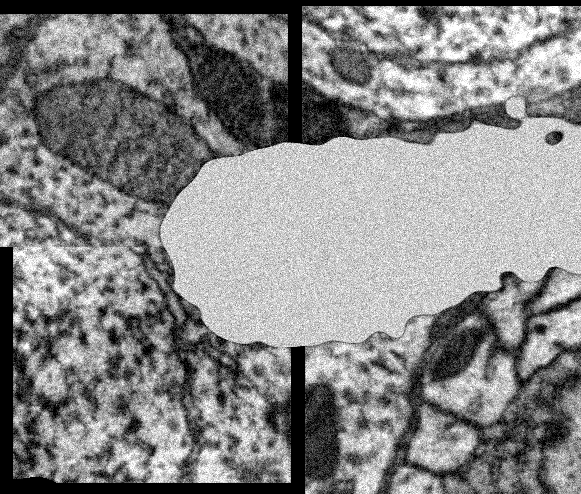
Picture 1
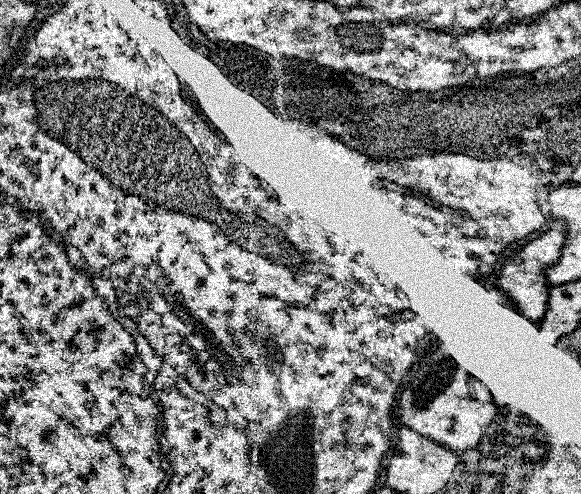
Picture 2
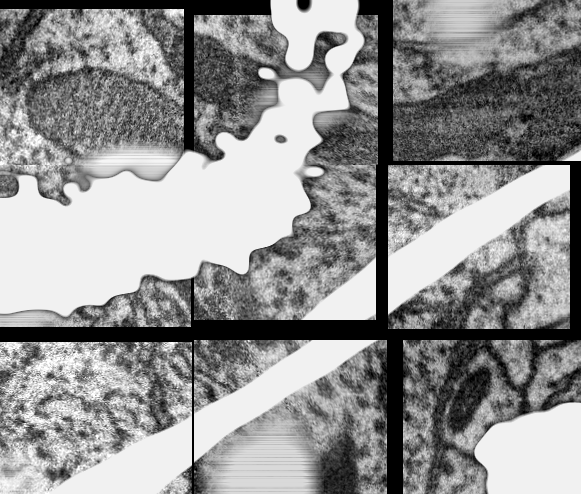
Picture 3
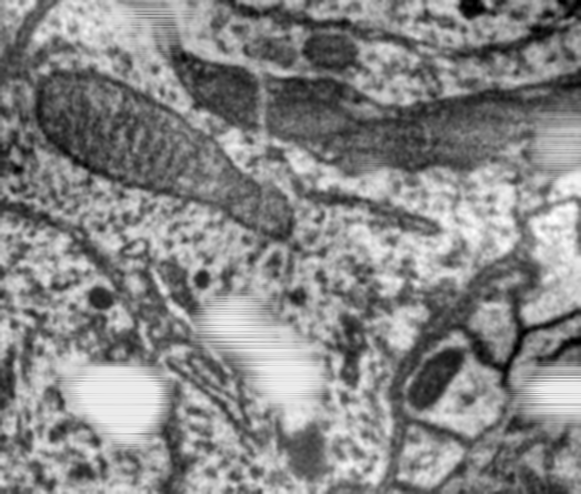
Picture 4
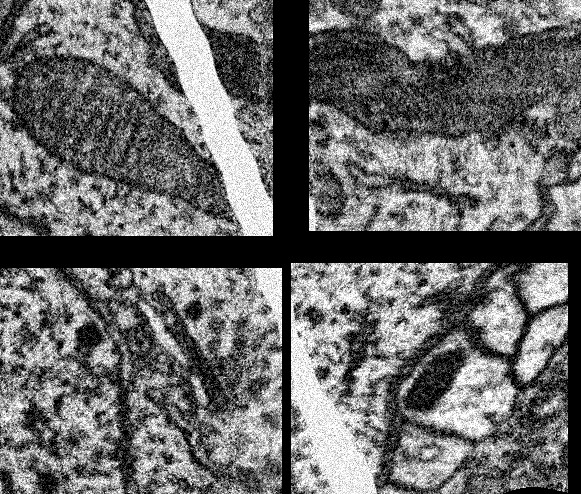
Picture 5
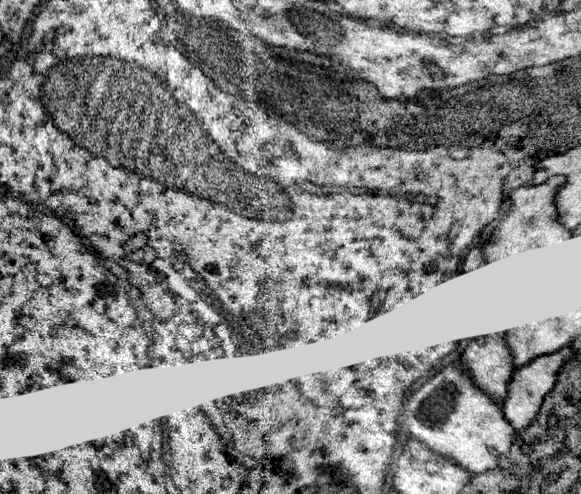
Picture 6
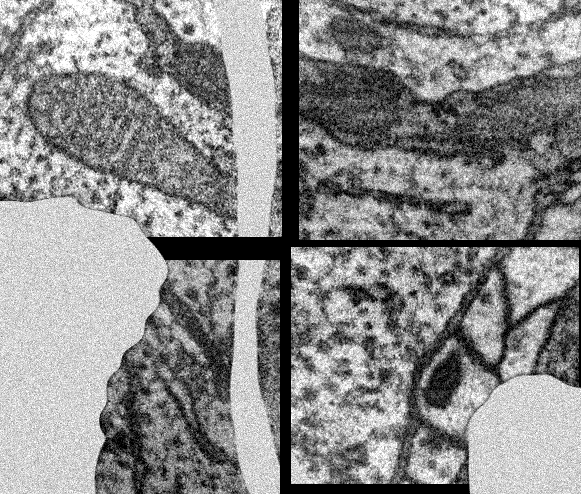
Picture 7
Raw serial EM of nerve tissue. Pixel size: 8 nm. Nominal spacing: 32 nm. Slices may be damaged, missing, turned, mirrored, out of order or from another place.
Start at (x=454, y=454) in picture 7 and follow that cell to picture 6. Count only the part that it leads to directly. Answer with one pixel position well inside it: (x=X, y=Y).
(x=415, y=482)

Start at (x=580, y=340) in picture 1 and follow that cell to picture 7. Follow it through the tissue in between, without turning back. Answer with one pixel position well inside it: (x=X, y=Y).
(x=523, y=343)

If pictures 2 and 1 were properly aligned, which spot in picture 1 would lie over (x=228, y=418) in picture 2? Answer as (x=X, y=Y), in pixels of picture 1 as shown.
(x=252, y=383)

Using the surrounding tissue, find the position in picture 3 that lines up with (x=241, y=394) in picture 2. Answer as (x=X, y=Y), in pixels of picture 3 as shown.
(x=241, y=371)

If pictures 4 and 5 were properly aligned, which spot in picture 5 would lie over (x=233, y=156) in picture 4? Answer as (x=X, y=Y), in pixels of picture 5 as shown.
(x=198, y=145)

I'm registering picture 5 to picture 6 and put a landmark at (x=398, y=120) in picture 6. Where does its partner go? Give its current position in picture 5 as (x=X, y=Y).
(x=429, y=91)

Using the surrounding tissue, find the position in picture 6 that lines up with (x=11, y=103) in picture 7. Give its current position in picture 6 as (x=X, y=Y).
(x=27, y=94)

